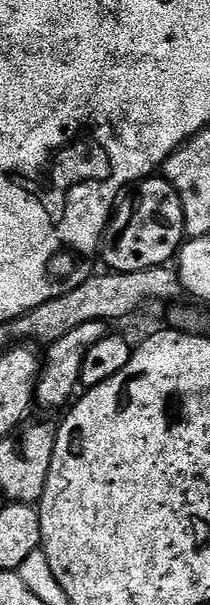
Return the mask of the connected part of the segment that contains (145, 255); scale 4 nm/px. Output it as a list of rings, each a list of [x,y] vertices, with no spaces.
[[[149,177],[143,180],[135,188],[135,191],[136,195],[129,194],[112,212],[112,220],[104,231],[102,259],[104,255],[104,263],[108,266],[105,268],[112,273],[138,273],[142,269],[154,269],[171,264],[177,258],[178,252],[186,239],[182,201],[172,183],[163,177]]]

